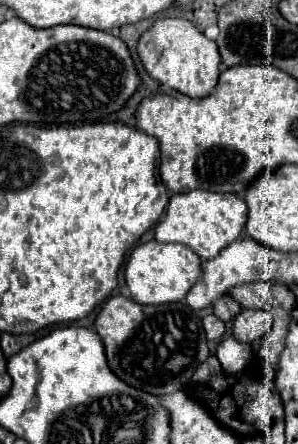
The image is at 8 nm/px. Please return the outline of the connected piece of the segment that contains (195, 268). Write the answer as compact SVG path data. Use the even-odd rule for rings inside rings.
M156 240L138 244L126 264L126 284L140 304L170 304L184 300L190 286L202 276L202 260L184 244L160 244Z

